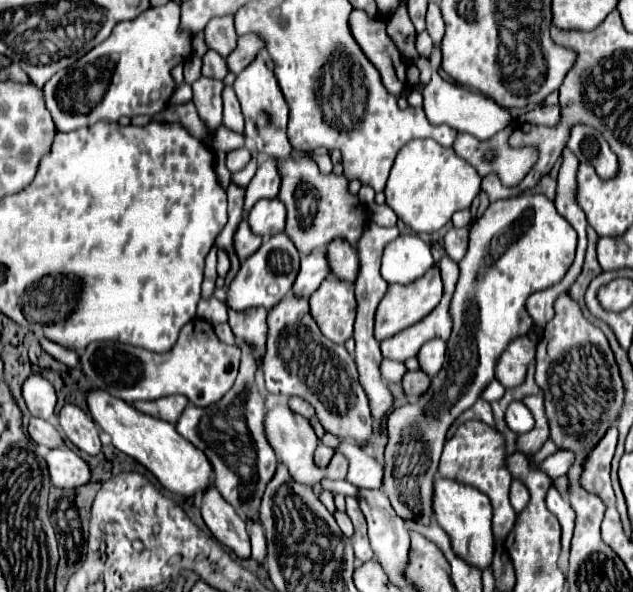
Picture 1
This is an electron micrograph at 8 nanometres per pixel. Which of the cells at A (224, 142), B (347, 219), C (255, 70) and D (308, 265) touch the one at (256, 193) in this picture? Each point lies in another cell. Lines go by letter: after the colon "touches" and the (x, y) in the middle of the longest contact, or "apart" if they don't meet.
A: apart
B: touches (280, 178)
C: touches (270, 156)
D: apart

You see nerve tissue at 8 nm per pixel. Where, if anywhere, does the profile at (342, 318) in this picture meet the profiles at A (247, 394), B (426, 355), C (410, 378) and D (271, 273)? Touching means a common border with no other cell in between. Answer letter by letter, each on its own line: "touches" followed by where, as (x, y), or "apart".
A: apart
B: apart
C: apart
D: apart

